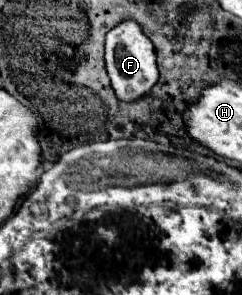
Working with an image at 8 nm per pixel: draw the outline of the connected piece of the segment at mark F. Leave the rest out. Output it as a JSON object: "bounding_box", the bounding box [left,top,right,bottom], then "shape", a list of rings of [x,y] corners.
{"bounding_box":[105,20,157,102],"shape":[[[123,20],[121,24],[117,24],[107,32],[105,64],[107,74],[111,78],[111,86],[117,98],[123,102],[133,102],[141,98],[141,94],[147,94],[157,82],[157,54],[153,42],[145,36],[141,24],[135,20]]]}

